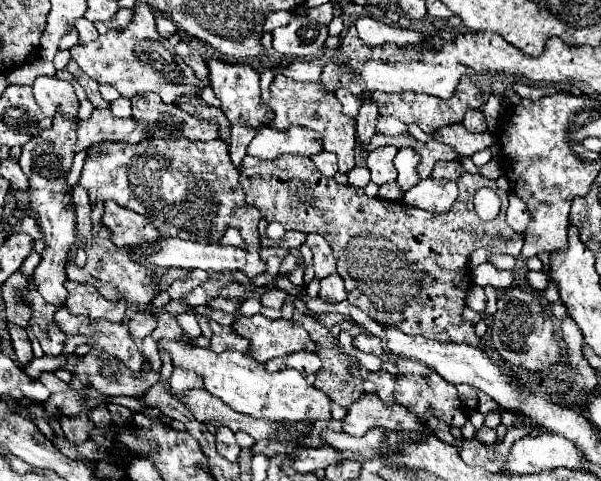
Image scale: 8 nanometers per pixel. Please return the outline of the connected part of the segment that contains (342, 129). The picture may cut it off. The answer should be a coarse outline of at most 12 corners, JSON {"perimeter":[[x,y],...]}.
{"perimeter":[[275,75],[269,127],[323,135],[341,173],[355,167],[355,119],[319,83]]}

